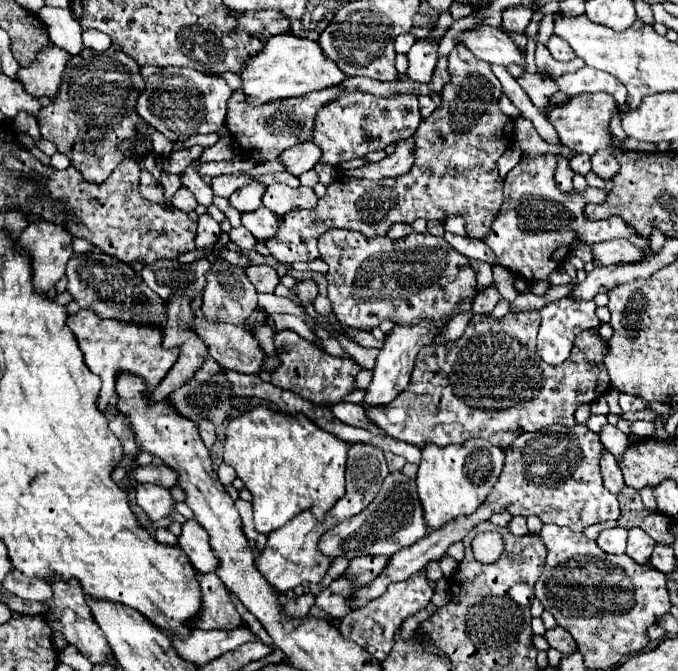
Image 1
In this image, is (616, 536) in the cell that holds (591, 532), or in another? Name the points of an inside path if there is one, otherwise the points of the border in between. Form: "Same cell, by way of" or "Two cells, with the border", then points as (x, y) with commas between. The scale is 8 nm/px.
Two cells, with the border (596, 541), (597, 537), (599, 537), (599, 533), (601, 533), (603, 529), (611, 529), (611, 527), (618, 526)

